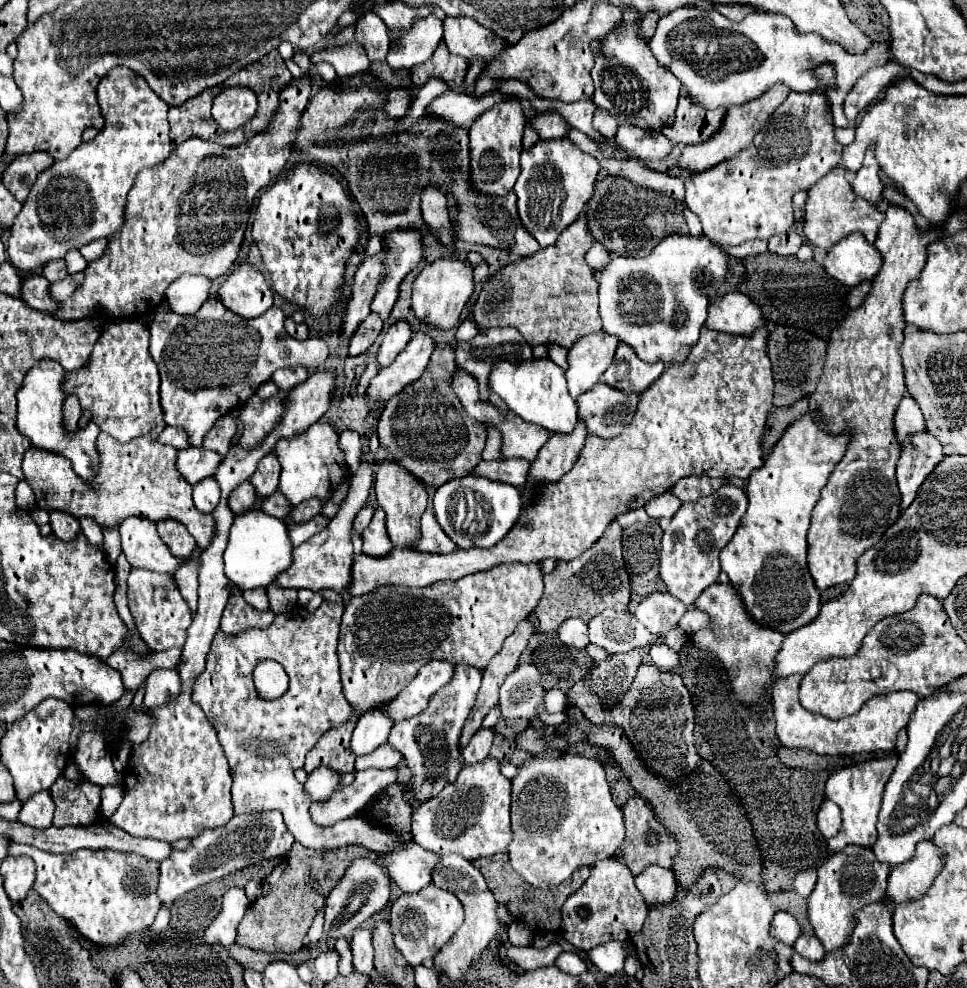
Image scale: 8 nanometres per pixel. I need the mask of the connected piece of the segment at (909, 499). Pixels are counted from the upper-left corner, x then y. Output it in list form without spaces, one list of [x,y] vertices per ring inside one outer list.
[[[921,431],[921,435],[909,435],[909,441],[903,443],[901,457],[897,461],[897,483],[903,495],[901,509],[913,503],[921,483],[943,457],[941,443],[929,435],[929,431]]]

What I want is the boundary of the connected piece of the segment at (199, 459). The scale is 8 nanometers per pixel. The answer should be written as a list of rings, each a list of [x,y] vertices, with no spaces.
[[[187,447],[177,453],[177,471],[189,485],[195,485],[201,479],[213,477],[221,459],[221,455],[205,447]]]

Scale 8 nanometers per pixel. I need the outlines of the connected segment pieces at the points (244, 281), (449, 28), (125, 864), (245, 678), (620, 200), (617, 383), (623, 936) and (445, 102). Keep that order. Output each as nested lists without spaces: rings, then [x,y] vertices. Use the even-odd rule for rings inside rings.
[[[241,265],[227,275],[219,289],[219,299],[233,313],[253,319],[263,315],[273,305],[273,291],[259,269]]]
[[[445,17],[443,41],[453,55],[461,55],[465,59],[481,55],[487,63],[507,47],[501,37],[493,35],[493,31],[485,29],[471,17]]]
[[[11,843],[9,855],[27,855],[35,861],[37,879],[33,889],[49,903],[57,915],[73,923],[85,939],[97,945],[115,945],[121,943],[127,935],[145,931],[161,909],[161,899],[157,897],[159,865],[157,861],[145,859],[141,855],[129,855],[113,849],[83,849],[75,851],[75,855],[47,855],[37,847],[19,843]]]
[[[327,603],[309,613],[303,607],[295,607],[295,611],[275,615],[273,623],[265,629],[247,629],[237,635],[227,635],[223,631],[215,633],[213,645],[207,655],[205,671],[198,676],[193,686],[192,699],[201,705],[207,719],[217,729],[221,747],[225,757],[229,759],[231,777],[233,777],[233,807],[235,813],[251,813],[251,811],[269,811],[279,809],[283,813],[285,825],[297,841],[311,849],[337,849],[345,845],[361,845],[375,853],[387,855],[387,865],[391,867],[391,879],[403,893],[417,893],[431,883],[431,871],[437,863],[437,855],[425,851],[415,841],[407,843],[397,833],[389,833],[377,825],[371,825],[363,817],[349,817],[331,827],[315,827],[309,817],[309,807],[312,803],[309,795],[305,795],[303,785],[295,779],[293,771],[303,767],[305,755],[311,747],[315,747],[317,739],[329,731],[331,727],[345,723],[351,713],[351,705],[343,697],[341,677],[339,677],[339,659],[337,659],[337,643],[339,643],[339,625],[343,615],[343,603]],[[261,659],[273,659],[283,665],[289,677],[289,689],[279,699],[261,699],[253,685],[253,669]]]
[[[605,177],[595,185],[585,215],[589,219],[591,235],[609,251],[625,257],[647,257],[661,239],[669,235],[689,235],[681,201],[673,201],[665,193],[621,177]]]
[[[625,343],[619,345],[613,363],[609,365],[609,369],[603,373],[603,379],[609,387],[623,391],[623,393],[643,393],[647,387],[651,387],[661,375],[663,375],[665,365],[659,363],[643,363],[641,359],[637,359],[637,355],[633,353],[631,347],[627,347]]]
[[[609,857],[605,861],[595,863],[583,887],[565,901],[561,909],[561,915],[563,915],[561,935],[567,943],[585,951],[611,939],[629,941],[641,931],[647,913],[649,913],[649,907],[641,899],[641,893],[633,883],[631,871],[619,861],[615,861],[613,857]]]
[[[445,91],[427,105],[426,113],[454,126],[467,127],[473,123],[473,119],[477,119],[475,115],[499,103],[499,97],[503,97],[503,93],[499,91],[485,95],[483,99],[475,99],[469,93],[461,91]]]

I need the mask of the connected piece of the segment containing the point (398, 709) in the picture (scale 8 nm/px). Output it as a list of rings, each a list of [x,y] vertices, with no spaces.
[[[449,661],[427,663],[419,669],[417,677],[399,693],[397,701],[391,701],[391,705],[383,705],[381,711],[385,711],[393,721],[403,721],[419,715],[427,707],[431,695],[435,695],[435,691],[451,681],[453,671],[455,665]]]

